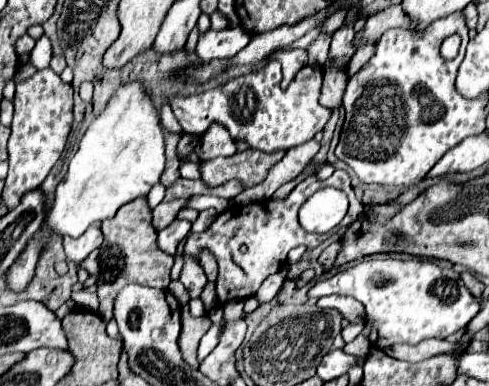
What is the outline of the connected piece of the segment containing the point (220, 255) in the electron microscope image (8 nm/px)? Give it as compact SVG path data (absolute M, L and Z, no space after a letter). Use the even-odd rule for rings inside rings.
M336 170L328 180L318 182L316 176L310 176L306 180L302 180L288 198L284 200L264 200L264 202L254 202L254 204L246 204L246 206L230 206L226 212L218 214L216 220L204 230L204 232L193 233L186 240L184 246L184 254L194 256L196 260L200 260L200 252L202 249L212 250L216 254L220 272L220 296L218 296L218 304L224 306L228 300L244 300L250 298L258 292L260 284L274 272L278 272L282 268L282 264L286 264L286 256L292 248L296 246L306 246L306 248L316 248L320 246L324 240L328 240L330 236L334 236L336 232L348 228L354 220L358 220L358 216L364 212L364 206L360 204L360 200L354 196L354 190L350 186L350 176L344 170ZM320 188L338 188L342 192L346 192L348 200L350 200L350 208L346 218L342 220L342 224L328 232L328 234L310 234L306 232L300 224L298 224L298 210L300 206ZM240 246L246 246L246 252L240 252Z

